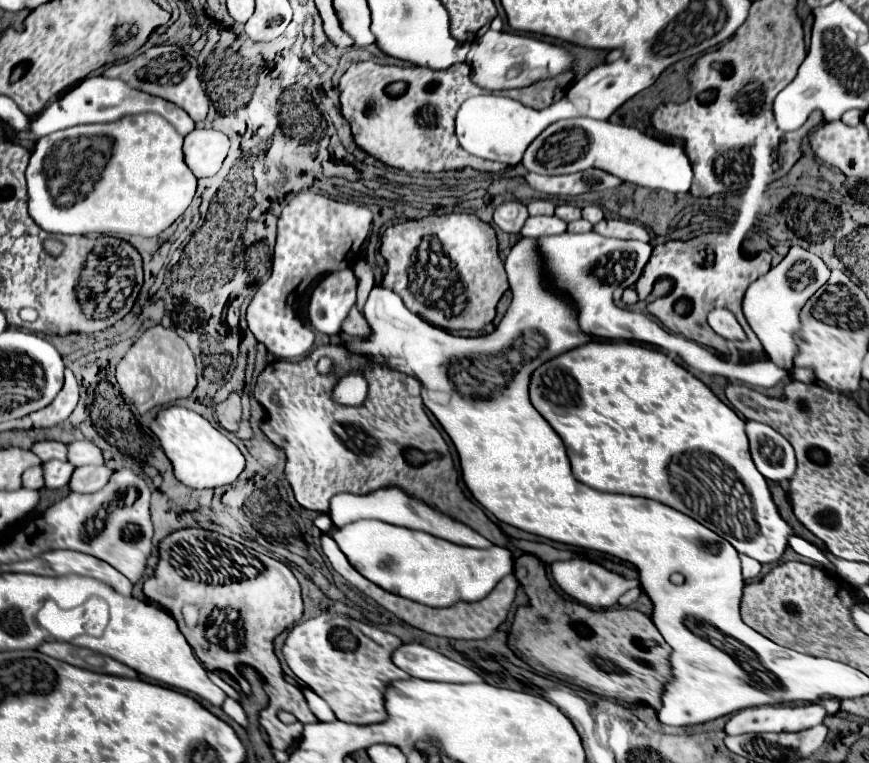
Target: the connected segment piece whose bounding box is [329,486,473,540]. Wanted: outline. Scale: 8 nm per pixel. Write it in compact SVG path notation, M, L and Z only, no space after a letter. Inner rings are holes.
M383 486L379 490L373 490L369 494L351 494L351 492L341 492L337 496L331 498L331 506L329 506L329 516L333 520L333 524L337 528L355 522L355 520L383 520L383 522L401 526L403 528L411 528L411 530L421 530L427 534L435 534L437 538L457 538L457 534L461 534L461 530L473 530L471 526L455 520L453 516L441 512L439 508L427 504L425 500L417 500L415 496L409 496L401 488L389 488Z

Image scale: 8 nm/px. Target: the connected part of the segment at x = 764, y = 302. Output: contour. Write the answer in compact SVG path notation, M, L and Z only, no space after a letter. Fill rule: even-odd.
M793 246L789 250L789 254L775 266L771 268L765 276L759 276L745 292L745 298L743 298L743 314L749 322L749 326L753 328L753 332L757 334L757 338L761 340L769 360L773 360L779 368L785 368L789 372L790 376L800 382L805 382L805 384L817 384L817 376L813 376L813 368L795 368L793 366L793 356L797 354L797 344L793 340L795 332L801 328L801 308L807 304L807 300L829 280L829 268L827 264L811 254L809 250L801 248L801 246ZM799 260L807 260L811 262L813 270L815 270L815 282L809 284L807 288L803 288L801 292L795 292L791 286L789 286L789 278L787 278L787 272L789 268L799 262Z

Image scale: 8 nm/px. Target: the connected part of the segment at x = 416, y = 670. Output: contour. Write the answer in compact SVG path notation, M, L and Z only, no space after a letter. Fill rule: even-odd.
M403 644L401 648L397 648L393 652L393 662L403 668L405 672L409 672L415 678L421 680L433 680L433 682L457 682L457 684L465 684L465 682L483 682L483 676L465 666L459 664L447 656L443 656L437 650L431 650L423 644Z

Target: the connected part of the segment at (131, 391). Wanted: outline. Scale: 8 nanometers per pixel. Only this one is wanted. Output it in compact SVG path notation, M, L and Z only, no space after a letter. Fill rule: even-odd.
M153 326L129 348L117 366L117 382L121 394L131 400L141 414L155 406L169 404L177 398L187 398L197 386L197 366L187 342L171 328Z

